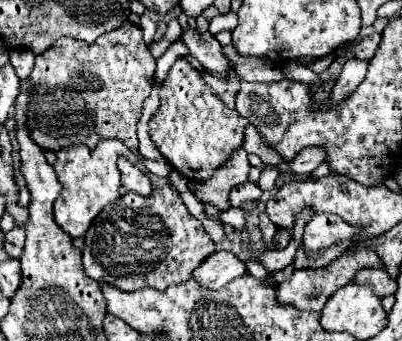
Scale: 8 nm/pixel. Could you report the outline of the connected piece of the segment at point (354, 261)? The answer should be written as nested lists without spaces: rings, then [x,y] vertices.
[[[356,250],[356,252],[346,252],[342,254],[338,260],[330,262],[324,268],[302,268],[302,270],[294,270],[292,278],[278,284],[276,292],[278,292],[278,300],[282,300],[282,304],[294,304],[296,308],[302,310],[322,310],[322,306],[326,304],[326,300],[344,284],[348,284],[354,274],[362,268],[380,268],[380,258],[374,256],[374,252],[370,250]]]

